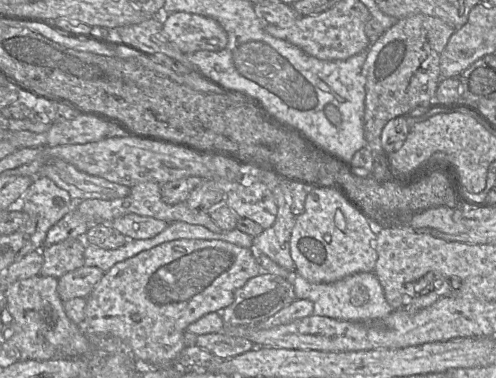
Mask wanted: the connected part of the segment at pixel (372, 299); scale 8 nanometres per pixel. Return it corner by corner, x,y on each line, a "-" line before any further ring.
258,254
260,273
270,273
287,278
293,285
296,299
307,299
313,303
313,314
340,321
373,321
388,316
392,307
388,304
384,289
374,272
362,272
349,275
333,283
311,283
296,271
290,272
276,264
268,256

